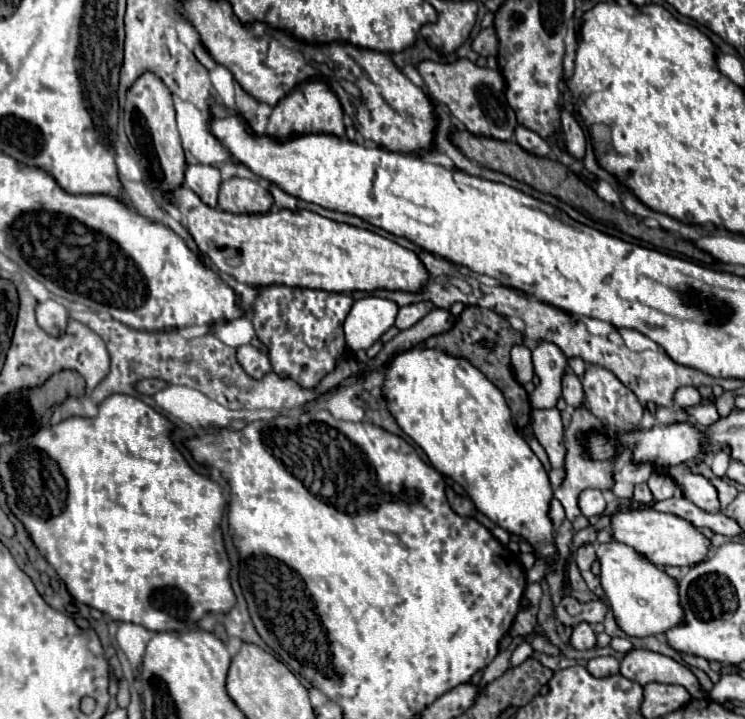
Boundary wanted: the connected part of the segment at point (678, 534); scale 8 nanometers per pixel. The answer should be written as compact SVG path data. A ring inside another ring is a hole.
M633 510L625 514L615 514L611 528L615 540L633 546L657 566L697 566L707 560L707 554L711 550L711 540L697 526L683 520L681 516L663 514L657 510Z

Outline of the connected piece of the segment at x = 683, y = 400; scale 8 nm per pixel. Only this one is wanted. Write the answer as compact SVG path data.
M685 386L685 388L677 390L677 394L675 394L675 406L689 408L689 406L697 406L697 404L701 404L701 394L699 394L697 388Z

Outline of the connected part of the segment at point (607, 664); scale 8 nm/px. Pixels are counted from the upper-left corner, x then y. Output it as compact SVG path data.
M613 656L607 658L593 658L587 664L587 670L595 676L595 678L605 678L605 676L613 676L619 672L619 660Z

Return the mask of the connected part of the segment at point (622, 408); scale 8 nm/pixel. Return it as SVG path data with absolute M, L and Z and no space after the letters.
M587 366L585 370L585 376L583 376L583 390L585 390L585 402L587 402L587 408L599 418L603 420L609 428L617 430L617 432L631 432L639 426L639 420L643 416L643 406L639 404L637 396L621 384L621 380L601 368L601 366Z

